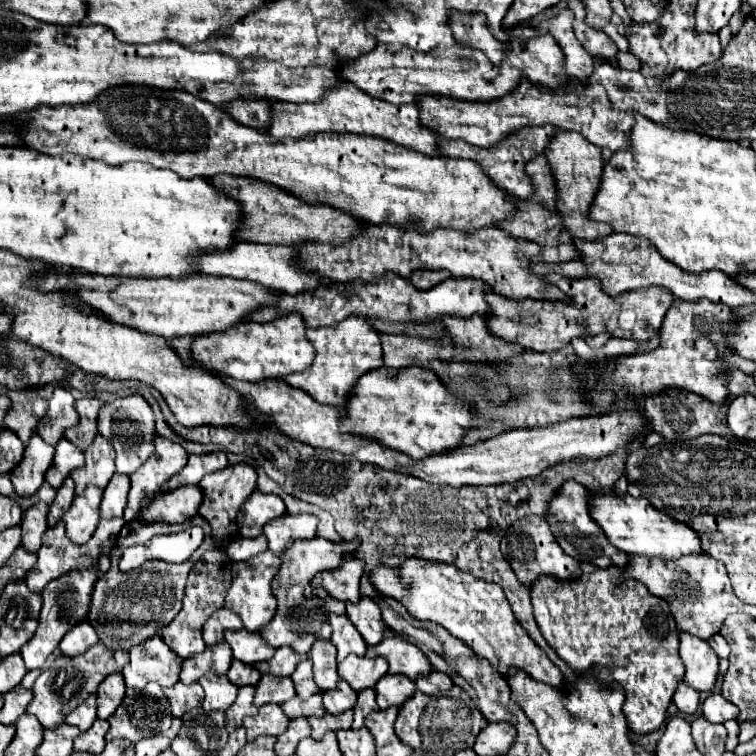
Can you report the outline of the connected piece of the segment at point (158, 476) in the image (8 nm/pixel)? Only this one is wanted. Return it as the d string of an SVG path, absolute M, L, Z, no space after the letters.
M156 437L154 445L156 445L154 455L136 473L130 475L132 487L130 487L128 505L124 511L126 521L138 519L142 503L148 497L158 495L162 491L162 485L186 465L188 453L184 451L182 445L164 437Z

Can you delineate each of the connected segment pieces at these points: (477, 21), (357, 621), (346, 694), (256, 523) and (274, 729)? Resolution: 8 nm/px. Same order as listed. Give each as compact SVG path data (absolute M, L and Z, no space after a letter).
M461 13L450 15L450 29L458 45L478 49L486 53L492 63L502 63L510 53L510 41L498 41L486 29L486 18L482 13Z
M362 597L358 603L346 603L346 617L354 623L366 645L376 645L384 639L386 623L382 621L380 607L374 599Z
M344 679L338 681L336 689L324 691L322 697L324 697L324 707L330 715L340 715L342 711L352 709L356 703L356 691Z
M254 491L246 503L240 507L236 523L242 537L258 537L262 527L286 513L286 507L278 495L266 495L262 491Z
M266 703L258 709L258 715L244 719L244 727L248 731L248 741L254 741L260 735L278 737L286 731L288 723L290 723L290 719L282 713L280 705L276 705L276 703Z

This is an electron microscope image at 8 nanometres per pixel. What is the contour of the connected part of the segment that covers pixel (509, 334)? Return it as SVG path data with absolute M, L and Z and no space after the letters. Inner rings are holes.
M550 273L544 275L544 279L548 283L554 283L556 287L560 287L566 295L572 297L574 305L568 307L568 303L552 303L552 301L538 301L538 299L502 299L502 295L494 295L488 293L486 301L490 303L490 321L488 327L494 335L510 341L510 343L518 343L524 349L532 349L532 351L554 351L554 349L562 349L566 347L574 337L588 337L588 335L600 335L600 333L610 333L612 337L618 339L634 339L634 341L648 341L654 337L654 331L660 329L660 323L668 311L668 307L674 301L674 295L670 295L670 291L666 289L638 289L638 291L626 291L624 295L618 297L608 297L598 279L594 277L584 277L584 279L566 279L560 277L558 273Z

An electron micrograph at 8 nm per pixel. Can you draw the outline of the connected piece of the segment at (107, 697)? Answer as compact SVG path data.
M120 673L110 675L98 689L98 717L108 719L124 699L124 679Z

